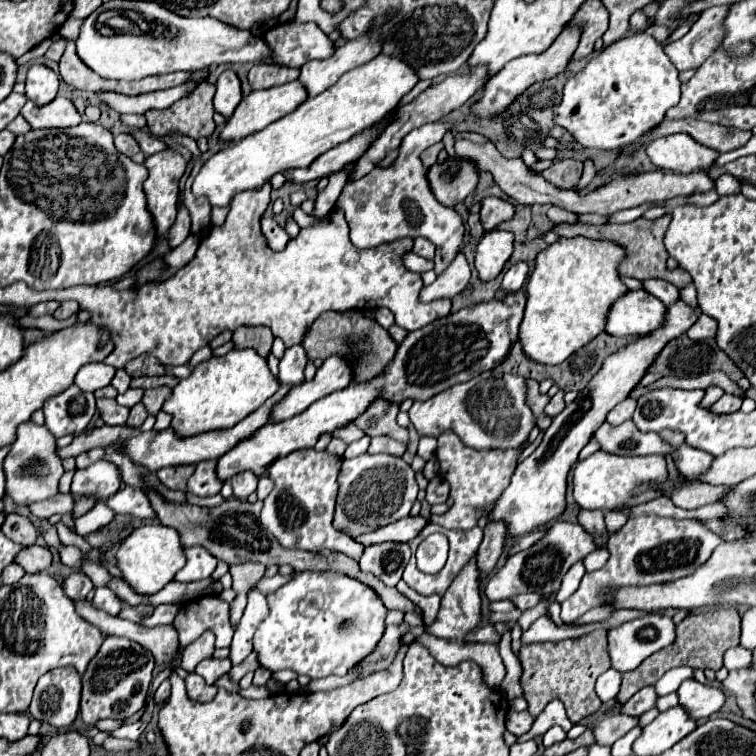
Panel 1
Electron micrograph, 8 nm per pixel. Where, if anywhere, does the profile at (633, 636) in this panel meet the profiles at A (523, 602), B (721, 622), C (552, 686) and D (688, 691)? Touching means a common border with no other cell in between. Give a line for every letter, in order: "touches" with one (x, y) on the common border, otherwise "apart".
A: apart
B: touches (655, 652)
C: touches (607, 650)
D: apart

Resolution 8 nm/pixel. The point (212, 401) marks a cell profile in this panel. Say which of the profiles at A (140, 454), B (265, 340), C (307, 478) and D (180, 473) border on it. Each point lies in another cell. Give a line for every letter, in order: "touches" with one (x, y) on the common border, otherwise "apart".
A: touches (225, 428)
B: touches (253, 349)
C: apart
D: apart

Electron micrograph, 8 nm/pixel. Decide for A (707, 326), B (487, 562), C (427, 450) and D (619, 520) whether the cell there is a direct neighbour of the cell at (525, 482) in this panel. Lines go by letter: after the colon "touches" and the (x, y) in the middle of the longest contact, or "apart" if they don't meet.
A: touches (694, 323)
B: touches (502, 522)
C: apart
D: apart

